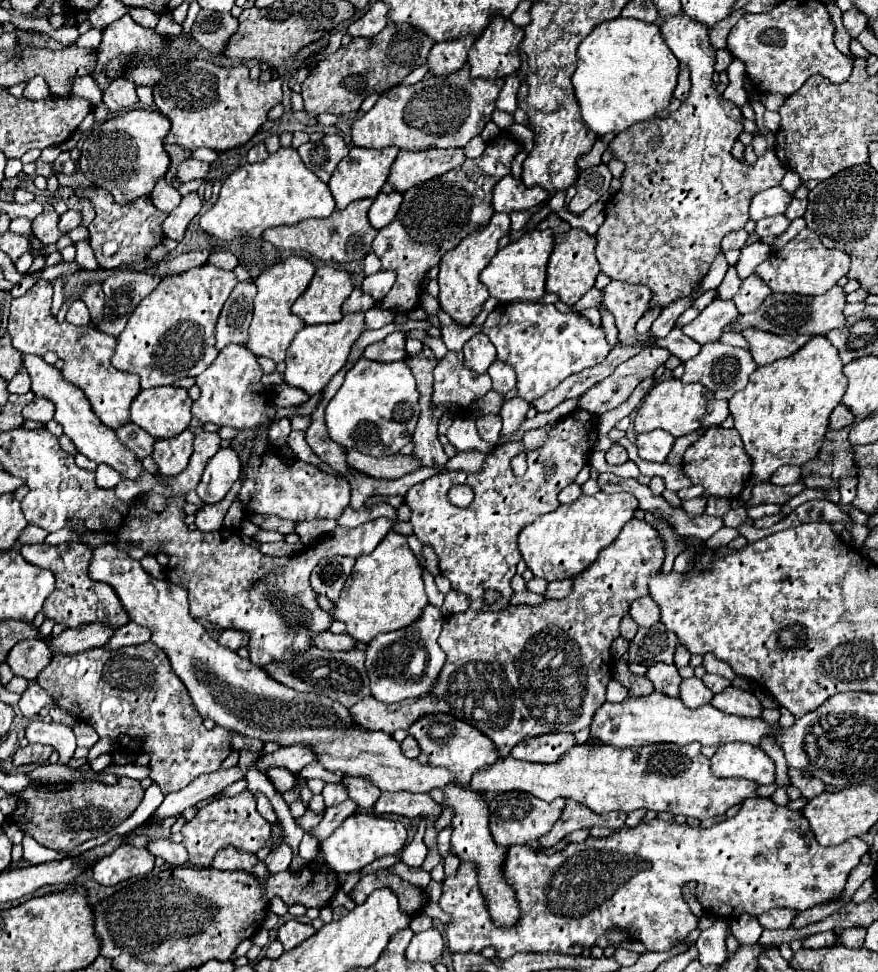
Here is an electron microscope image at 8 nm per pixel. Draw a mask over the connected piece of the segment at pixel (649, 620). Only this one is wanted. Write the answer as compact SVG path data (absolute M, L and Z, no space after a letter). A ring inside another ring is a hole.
M650 596L634 600L630 606L630 616L638 626L654 626L656 622L660 622L660 610Z

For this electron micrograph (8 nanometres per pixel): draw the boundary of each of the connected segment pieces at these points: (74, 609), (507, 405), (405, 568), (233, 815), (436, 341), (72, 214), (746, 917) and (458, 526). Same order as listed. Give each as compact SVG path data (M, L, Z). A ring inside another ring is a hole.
M64 542L64 544L30 544L22 546L20 554L24 556L26 562L34 566L42 566L54 572L56 576L56 590L46 598L44 602L44 618L54 620L56 624L64 624L66 628L80 628L86 624L100 622L104 626L120 628L130 622L128 612L122 608L120 598L116 596L114 588L110 588L104 582L96 582L88 576L88 566L92 560L92 550L86 548L82 542Z
M522 398L506 400L502 404L502 410L500 410L500 416L504 420L502 436L508 436L508 434L518 432L520 426L526 422L526 412L528 412L528 402L526 400L522 400Z
M390 530L372 554L356 558L352 576L336 602L332 618L342 620L354 640L372 642L382 632L394 632L414 624L426 606L428 596L424 592L422 568L408 548L406 536Z
M244 790L232 798L214 800L208 806L200 808L198 814L190 822L184 824L182 836L184 836L182 844L190 854L188 864L198 866L198 868L210 868L214 856L226 846L234 846L240 852L256 854L270 840L268 822L256 810L256 798L248 790Z
M428 336L428 338L426 338L426 340L424 340L424 342L422 343L430 347L434 352L435 357L438 359L442 359L444 355L446 355L446 353L448 352L447 347L439 338Z
M68 210L66 214L60 216L58 228L62 230L62 234L66 234L66 232L70 232L72 228L76 228L76 226L80 226L80 224L82 224L82 214L76 212L76 210Z
M742 914L736 920L732 920L732 936L740 942L740 944L756 944L760 934L762 934L762 926L758 924L756 916L750 914Z
M570 412L566 418L562 418L550 432L550 438L546 440L546 444L538 450L532 450L528 452L528 470L522 478L514 476L512 474L512 468L510 468L510 460L524 452L524 444L522 442L506 442L498 448L494 448L494 452L486 458L484 466L480 472L476 474L468 474L468 472L462 472L462 470L456 470L456 472L444 472L444 474L438 474L438 476L432 476L416 486L412 486L406 494L406 504L410 506L412 510L412 528L414 528L414 534L418 536L418 540L422 544L430 544L438 558L440 558L440 570L442 574L450 580L452 584L452 590L456 590L458 594L464 594L470 598L470 610L482 610L486 608L482 596L486 590L498 590L502 594L502 598L488 606L492 612L498 612L498 610L504 610L506 606L510 606L510 598L514 594L514 590L510 588L510 580L514 578L516 574L516 564L520 562L520 552L518 552L518 546L516 546L516 538L518 538L518 532L528 526L530 522L534 522L536 518L540 518L542 514L546 512L552 512L554 508L558 508L558 492L562 488L566 488L568 484L574 482L576 474L586 466L590 454L592 454L592 448L596 444L596 432L598 432L598 422L600 418L598 416L590 416L590 412ZM452 484L468 484L474 488L474 500L468 508L458 508L458 506L452 506L448 502L448 490Z

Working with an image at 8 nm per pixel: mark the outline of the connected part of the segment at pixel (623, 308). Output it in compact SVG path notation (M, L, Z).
M612 280L604 290L604 306L614 314L618 326L618 342L622 344L640 344L648 334L638 336L634 324L642 318L648 309L650 290L646 286L632 286L628 282Z

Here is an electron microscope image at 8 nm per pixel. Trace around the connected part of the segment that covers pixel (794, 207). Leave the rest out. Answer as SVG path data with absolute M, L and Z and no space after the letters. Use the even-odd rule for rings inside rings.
M794 198L794 200L790 202L788 210L786 210L786 216L788 216L790 220L794 220L794 218L798 218L798 216L804 216L806 206L808 206L808 200L798 200L798 198Z

